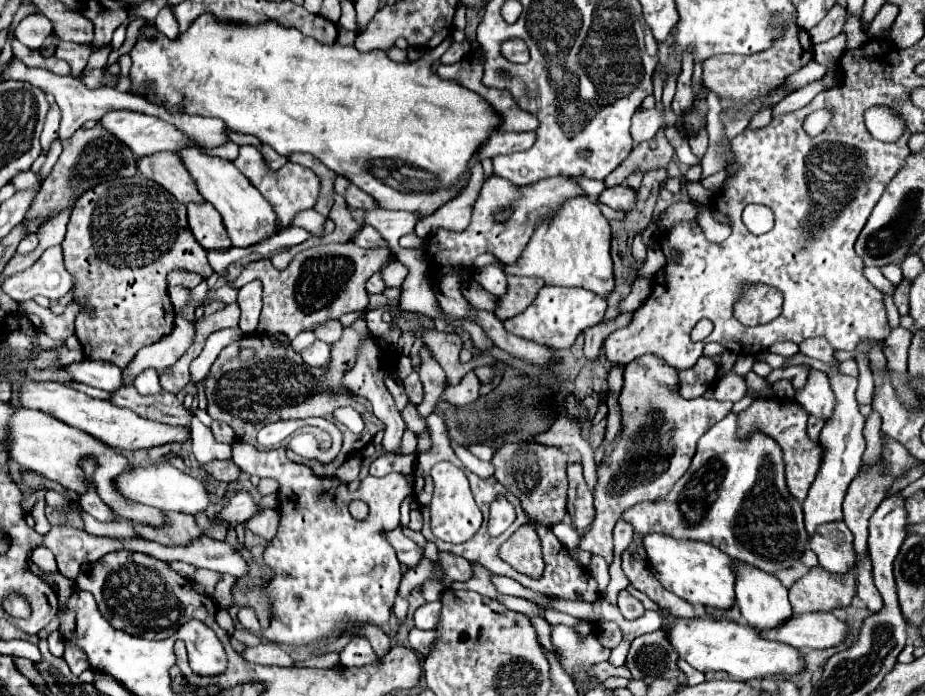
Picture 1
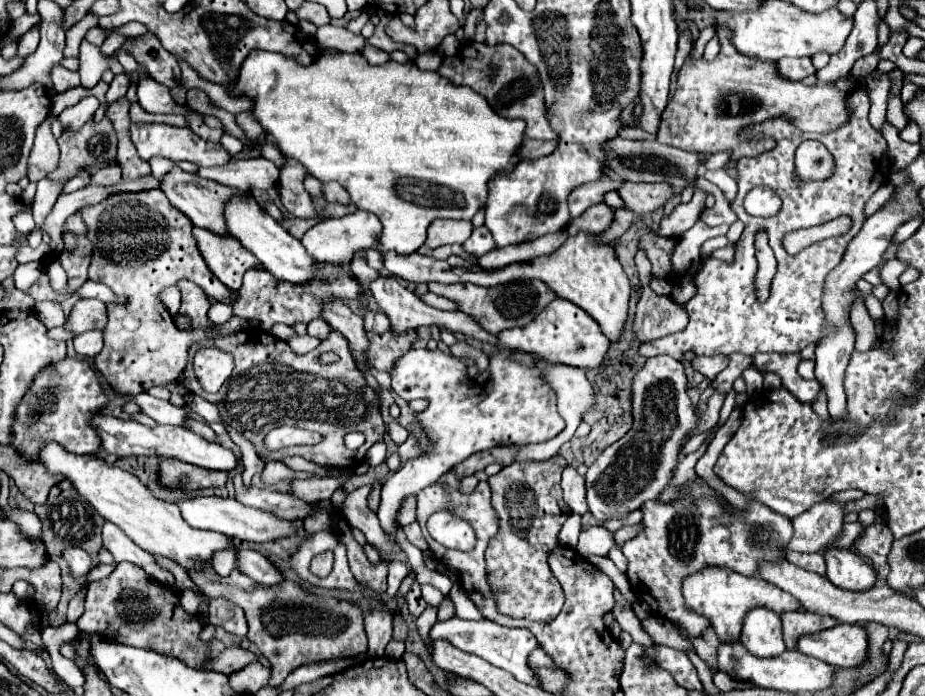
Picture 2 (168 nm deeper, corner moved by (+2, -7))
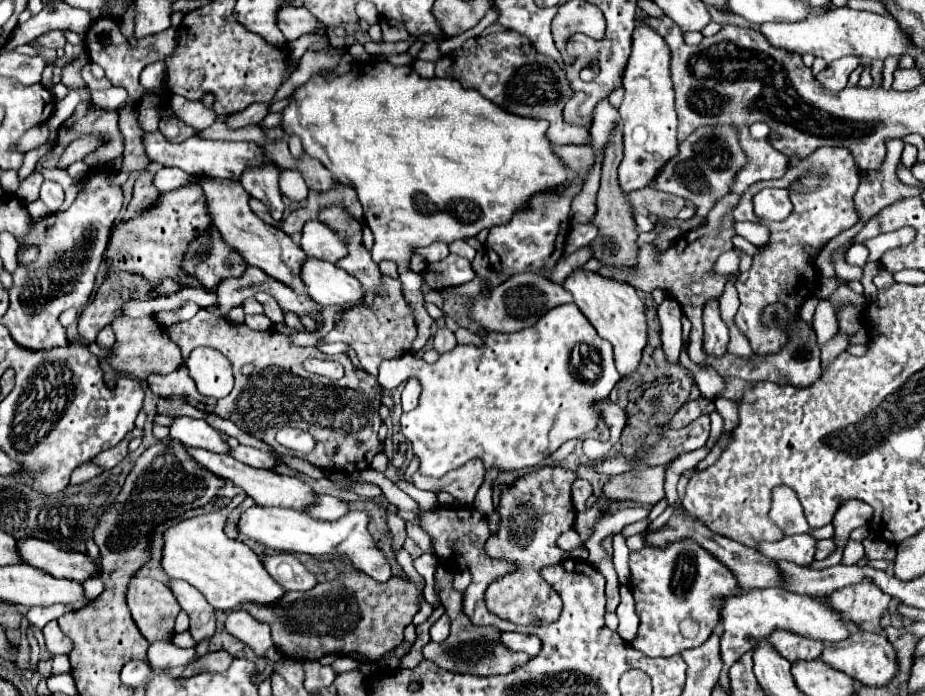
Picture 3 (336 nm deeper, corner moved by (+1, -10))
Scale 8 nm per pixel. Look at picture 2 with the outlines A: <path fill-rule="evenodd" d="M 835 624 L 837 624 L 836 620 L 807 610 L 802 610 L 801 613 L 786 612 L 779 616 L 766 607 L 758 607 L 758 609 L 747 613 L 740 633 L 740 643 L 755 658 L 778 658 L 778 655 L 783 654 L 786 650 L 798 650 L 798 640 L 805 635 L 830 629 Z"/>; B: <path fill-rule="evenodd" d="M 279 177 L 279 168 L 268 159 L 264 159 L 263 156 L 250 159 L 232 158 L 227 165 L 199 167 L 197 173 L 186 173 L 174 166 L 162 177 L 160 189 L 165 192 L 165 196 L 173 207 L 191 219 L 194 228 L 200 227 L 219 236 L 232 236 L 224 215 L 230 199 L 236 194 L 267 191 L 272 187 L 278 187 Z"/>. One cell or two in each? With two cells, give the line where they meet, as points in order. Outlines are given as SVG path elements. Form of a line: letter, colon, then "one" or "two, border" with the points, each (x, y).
A: two, border (780, 616), (779, 625), (781, 627), (782, 641), (786, 649)
B: two, border (195, 173), (201, 177), (233, 186), (241, 192)

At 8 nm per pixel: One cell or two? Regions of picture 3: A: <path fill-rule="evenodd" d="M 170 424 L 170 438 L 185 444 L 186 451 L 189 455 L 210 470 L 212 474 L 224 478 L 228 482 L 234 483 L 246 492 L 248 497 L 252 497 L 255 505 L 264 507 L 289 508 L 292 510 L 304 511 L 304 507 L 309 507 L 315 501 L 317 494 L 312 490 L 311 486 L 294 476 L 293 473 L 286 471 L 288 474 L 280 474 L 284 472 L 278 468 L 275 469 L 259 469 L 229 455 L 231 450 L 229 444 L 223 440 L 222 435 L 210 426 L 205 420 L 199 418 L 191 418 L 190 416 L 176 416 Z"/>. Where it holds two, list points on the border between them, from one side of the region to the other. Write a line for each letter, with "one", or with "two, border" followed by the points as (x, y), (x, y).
A: two, border (185, 446), (189, 445), (194, 448), (208, 449), (215, 453), (228, 454)

